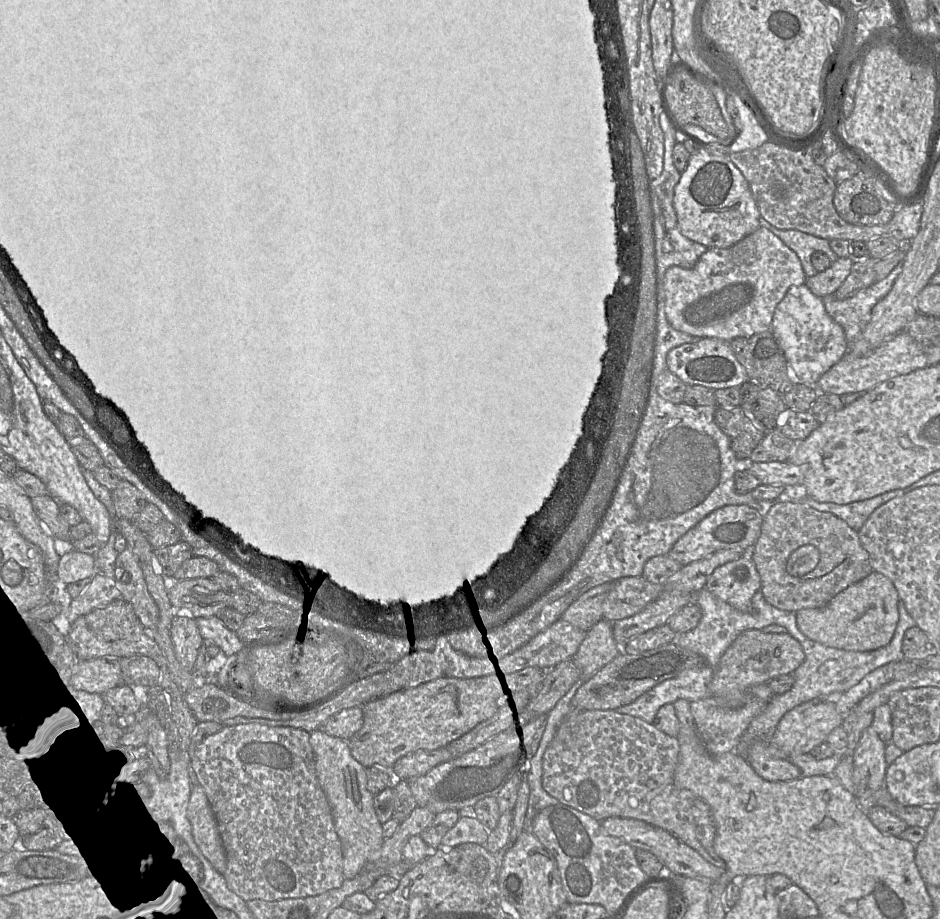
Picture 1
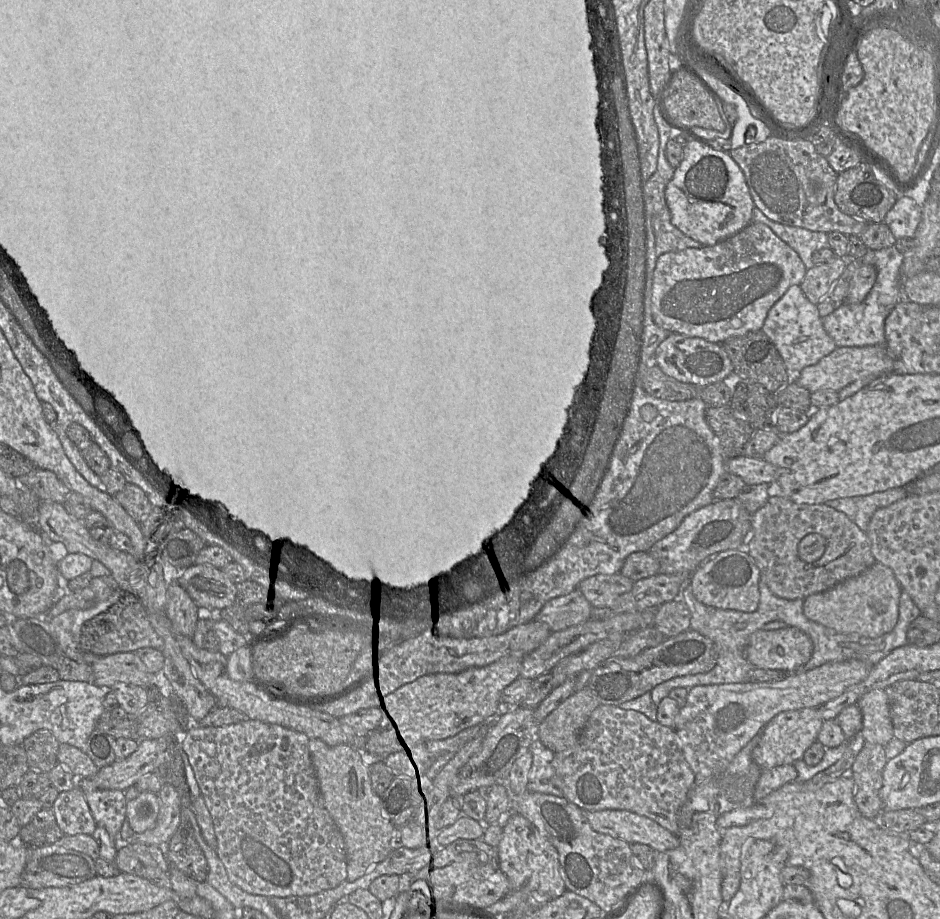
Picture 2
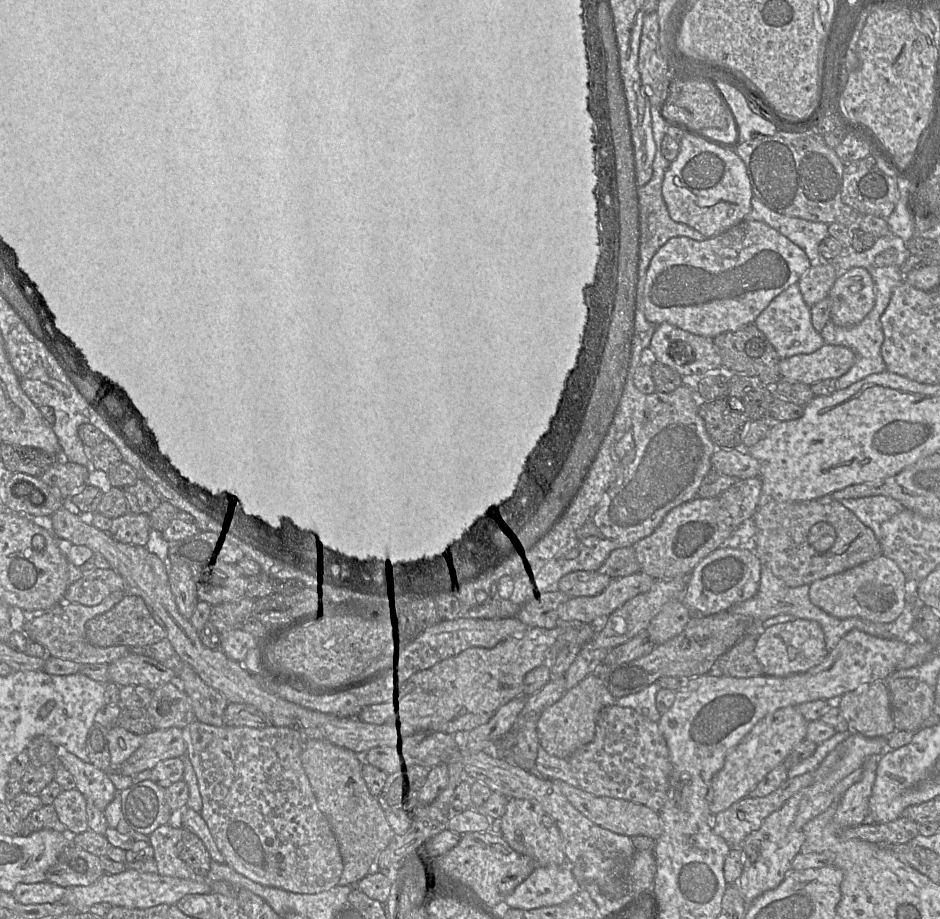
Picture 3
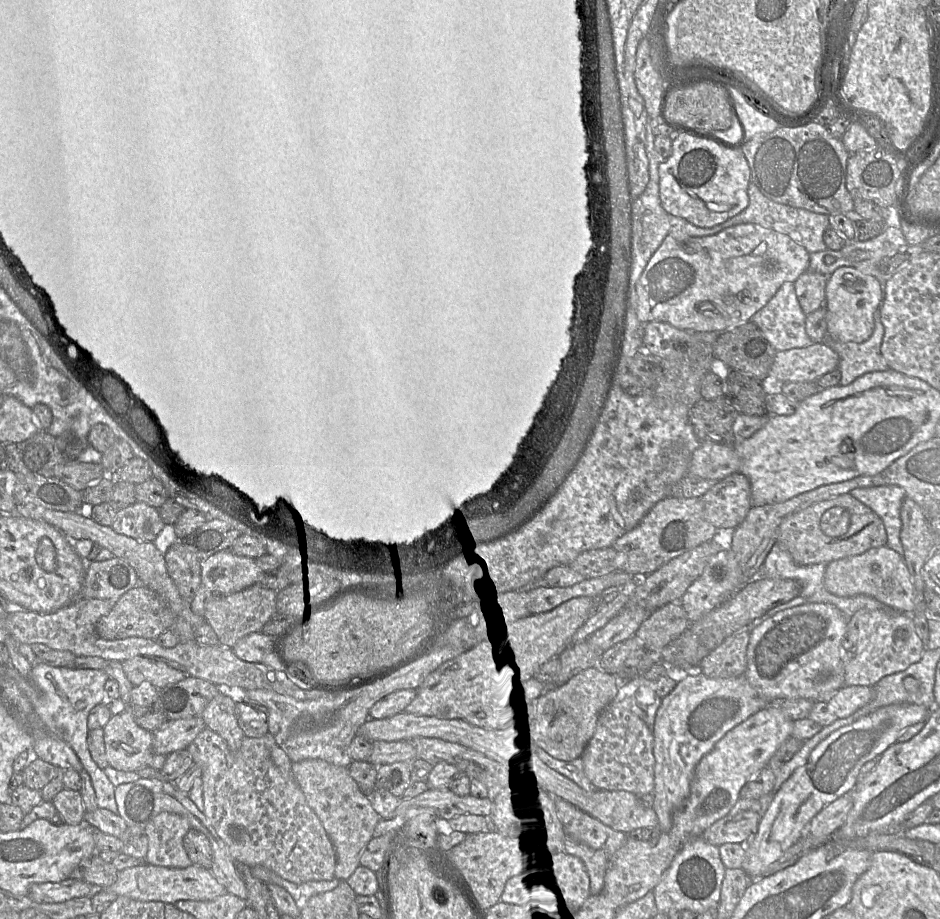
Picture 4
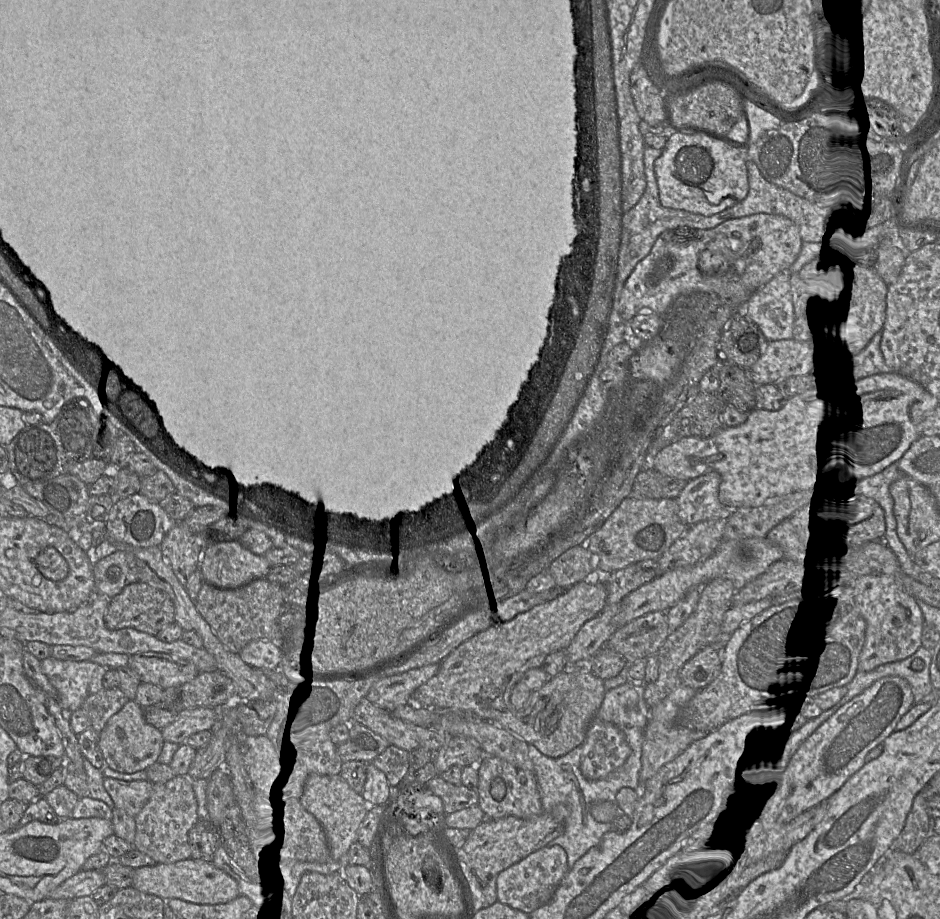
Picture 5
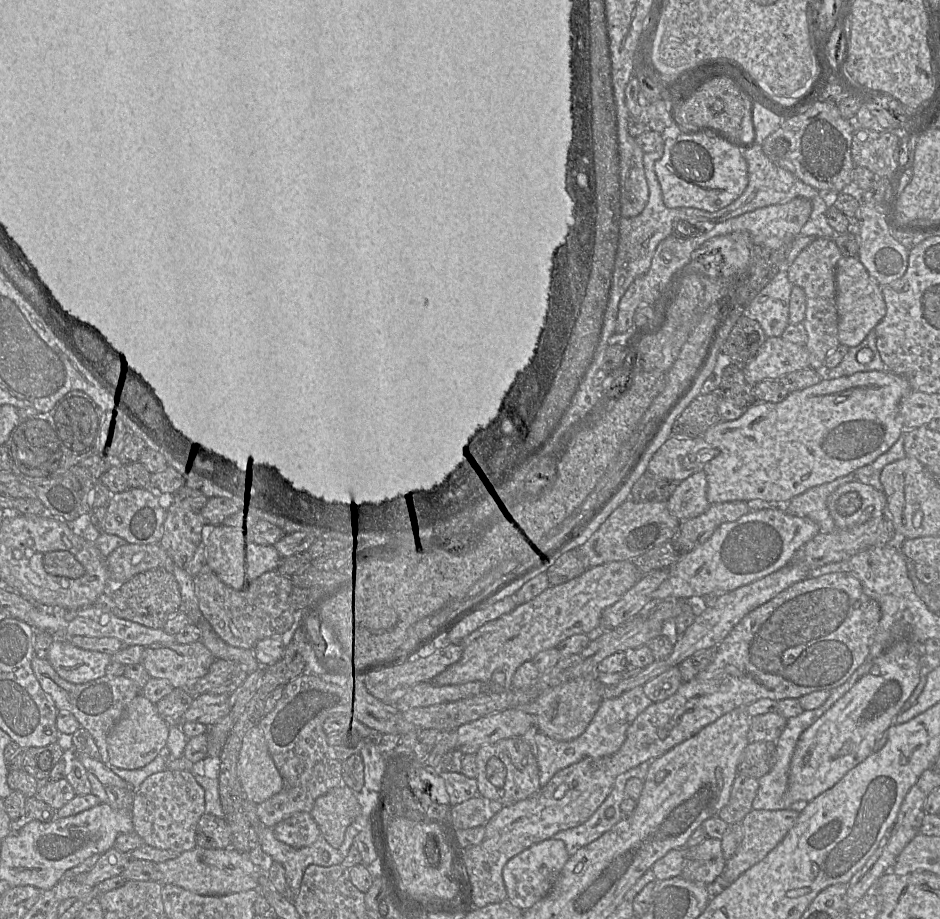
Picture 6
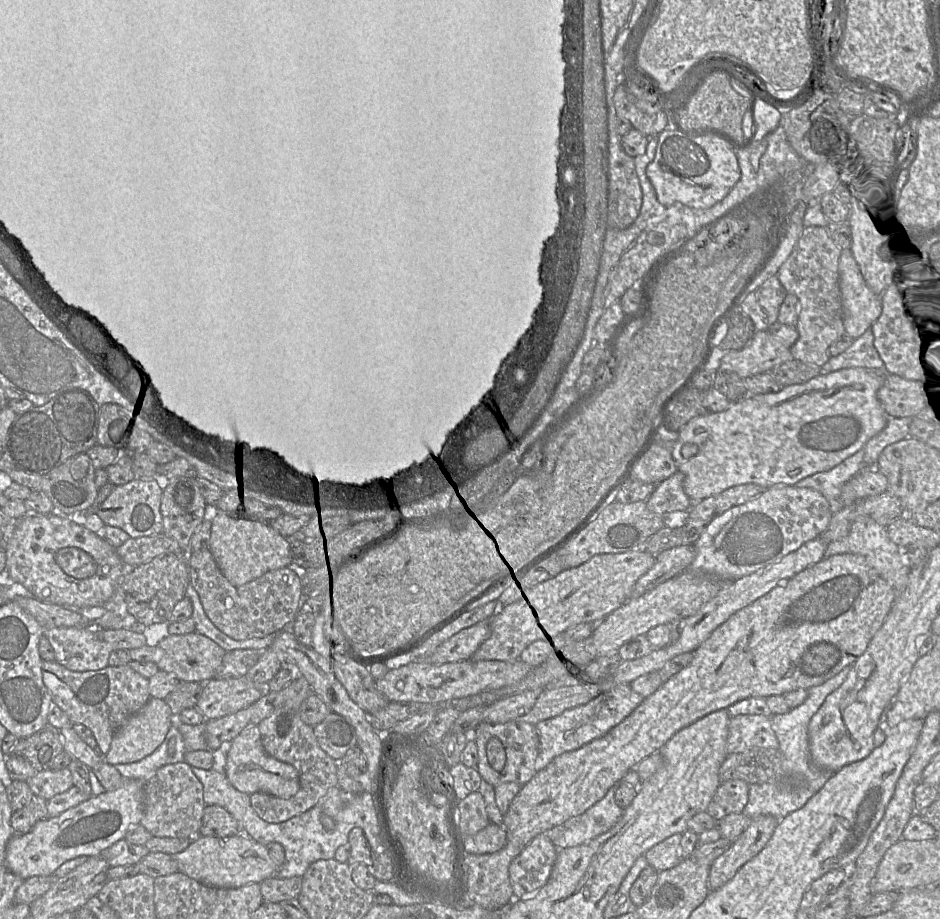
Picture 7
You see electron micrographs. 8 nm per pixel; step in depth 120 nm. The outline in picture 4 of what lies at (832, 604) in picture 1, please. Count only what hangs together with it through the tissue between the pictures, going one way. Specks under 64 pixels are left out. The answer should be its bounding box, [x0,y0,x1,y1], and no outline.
[823,546,920,613]

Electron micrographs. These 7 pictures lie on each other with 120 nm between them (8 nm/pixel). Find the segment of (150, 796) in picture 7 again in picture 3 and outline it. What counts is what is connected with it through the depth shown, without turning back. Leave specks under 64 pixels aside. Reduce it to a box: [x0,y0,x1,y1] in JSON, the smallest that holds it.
[149,822,196,879]

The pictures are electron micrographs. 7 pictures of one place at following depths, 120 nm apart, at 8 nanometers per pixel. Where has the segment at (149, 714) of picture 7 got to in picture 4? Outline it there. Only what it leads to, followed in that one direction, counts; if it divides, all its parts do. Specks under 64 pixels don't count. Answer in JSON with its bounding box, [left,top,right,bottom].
[103,706,155,772]

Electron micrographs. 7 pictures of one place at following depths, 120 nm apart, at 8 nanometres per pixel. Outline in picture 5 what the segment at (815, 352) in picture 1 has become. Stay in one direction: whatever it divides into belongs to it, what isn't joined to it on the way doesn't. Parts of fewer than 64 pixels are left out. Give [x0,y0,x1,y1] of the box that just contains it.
[744,271,799,341]

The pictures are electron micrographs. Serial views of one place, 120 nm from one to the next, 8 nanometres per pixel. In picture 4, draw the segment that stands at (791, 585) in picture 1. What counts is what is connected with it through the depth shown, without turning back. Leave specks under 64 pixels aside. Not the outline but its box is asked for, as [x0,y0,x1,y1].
[776,493,887,566]

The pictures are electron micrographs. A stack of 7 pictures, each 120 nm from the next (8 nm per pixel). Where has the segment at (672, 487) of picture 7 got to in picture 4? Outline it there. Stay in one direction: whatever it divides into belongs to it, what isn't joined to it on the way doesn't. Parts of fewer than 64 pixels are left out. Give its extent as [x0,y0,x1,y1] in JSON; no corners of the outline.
[701,472,753,530]

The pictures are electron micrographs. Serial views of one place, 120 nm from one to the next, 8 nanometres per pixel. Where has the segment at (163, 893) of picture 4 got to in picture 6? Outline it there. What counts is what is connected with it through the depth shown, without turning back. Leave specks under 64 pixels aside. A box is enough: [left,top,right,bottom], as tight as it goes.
[157,846,259,896]

